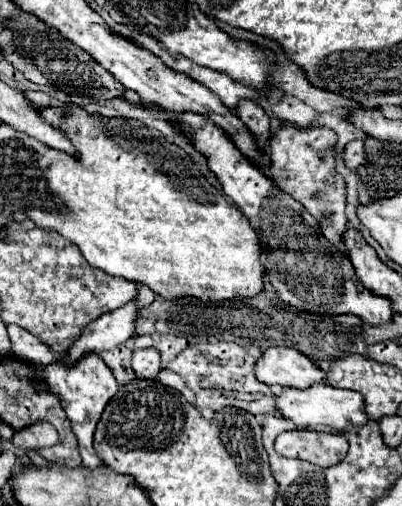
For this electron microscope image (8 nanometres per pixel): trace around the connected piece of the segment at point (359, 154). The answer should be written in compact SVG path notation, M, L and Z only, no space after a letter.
M351 141L345 147L345 165L349 169L359 169L365 161L367 159L365 159L365 145L363 145L363 141Z

